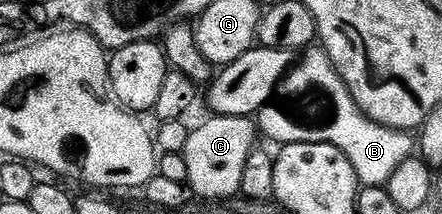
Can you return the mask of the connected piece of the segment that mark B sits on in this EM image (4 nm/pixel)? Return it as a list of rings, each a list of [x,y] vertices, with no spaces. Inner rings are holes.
[[[321,48],[307,49],[291,65],[286,75],[278,81],[276,94],[298,94],[298,90],[306,90],[306,86],[318,86],[318,90],[326,90],[326,98],[330,98],[330,122],[318,122],[318,126],[298,126],[298,122],[290,122],[290,114],[278,114],[278,105],[267,104],[258,111],[256,126],[261,133],[263,130],[274,141],[274,144],[287,142],[332,144],[340,148],[344,156],[348,156],[359,183],[367,186],[385,184],[388,176],[392,176],[393,170],[396,169],[396,164],[400,164],[400,160],[411,157],[416,146],[415,139],[405,130],[393,130],[368,120],[368,116],[360,112],[348,88],[342,83],[342,78],[330,61],[330,55]]]

